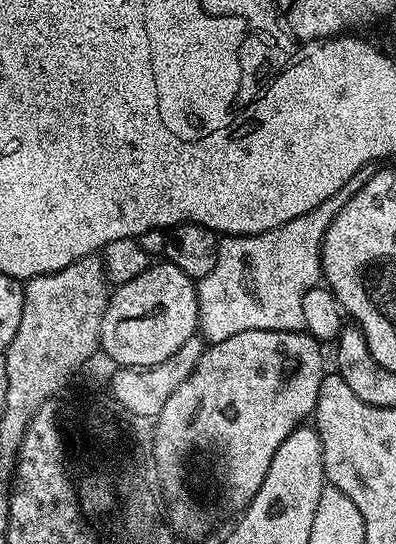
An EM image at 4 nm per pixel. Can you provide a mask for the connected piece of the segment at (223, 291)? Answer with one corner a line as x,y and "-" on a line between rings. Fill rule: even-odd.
366,167
338,194
326,198
322,206
310,210
306,214
298,214
298,218
290,218
282,226
274,230
266,230
262,234
253,236
224,236
218,243
218,254
214,262
214,270
206,274
196,285
198,298
198,318
200,326
199,335
208,344
217,344
226,338
234,338
234,334
242,334
242,330
278,330
279,332
298,332
304,328
304,315
302,314
302,297
306,290
317,287
321,283
320,251
324,245
324,232
334,222
334,218
346,206
346,202
368,181
373,174
371,167

